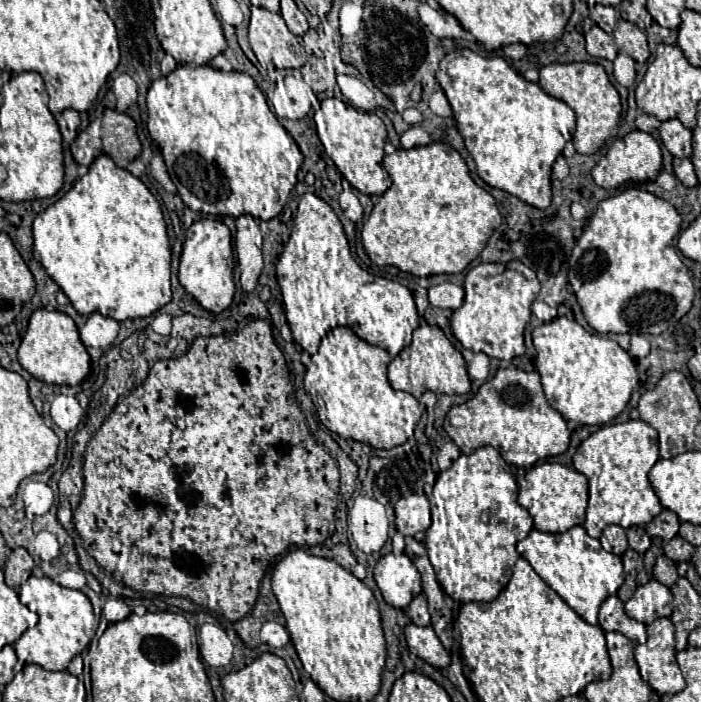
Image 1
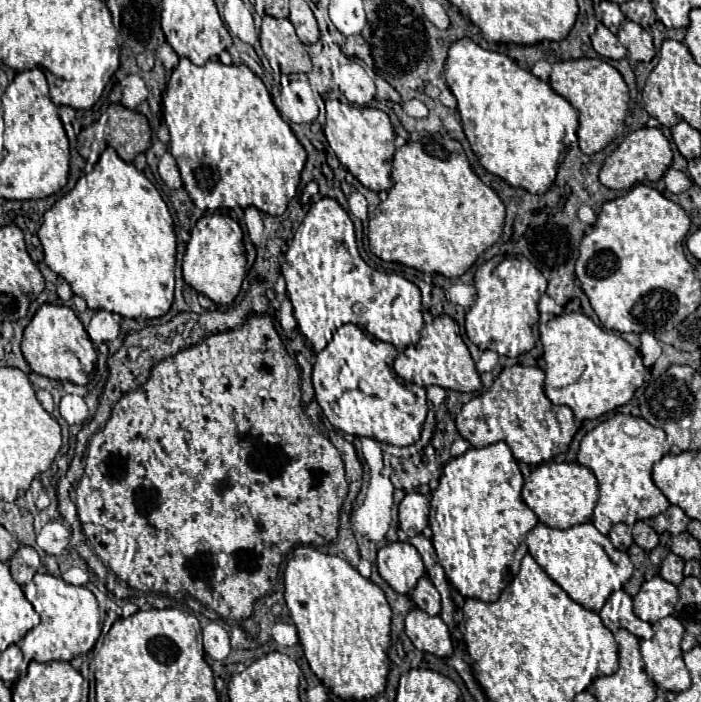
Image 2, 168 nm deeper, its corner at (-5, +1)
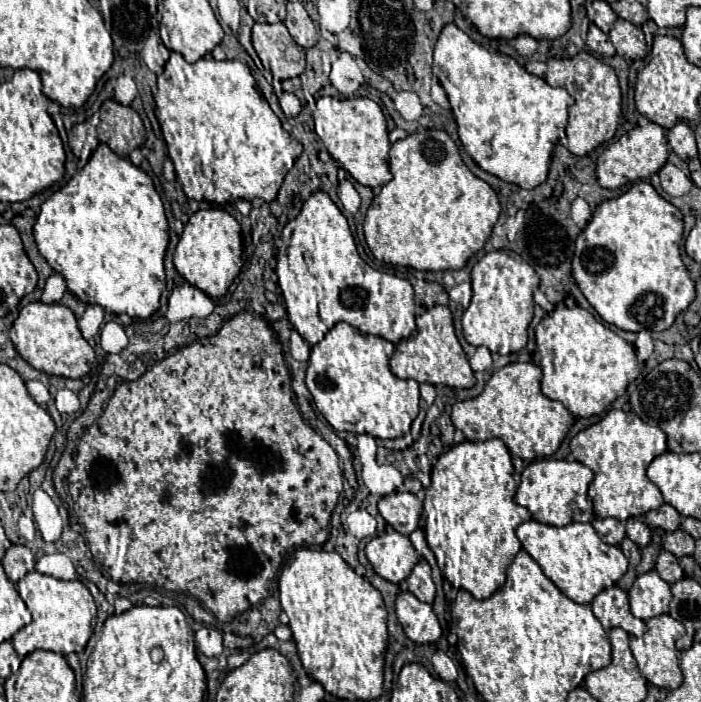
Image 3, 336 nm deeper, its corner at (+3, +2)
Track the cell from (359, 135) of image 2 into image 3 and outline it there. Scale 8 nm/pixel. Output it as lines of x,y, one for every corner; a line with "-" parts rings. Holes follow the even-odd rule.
324,96
316,102
314,110
314,124
316,134
328,148
330,156
352,174
354,180
358,180
364,186
384,186
390,182
390,166
388,166
388,130
386,130
386,118
382,108
372,98
332,98

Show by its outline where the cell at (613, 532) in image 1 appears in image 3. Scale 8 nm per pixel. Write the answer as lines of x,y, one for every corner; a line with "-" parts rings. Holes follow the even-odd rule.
594,518
592,526
598,532
598,536
606,544
612,544
612,546
618,546
622,542
622,538
626,536
624,524
620,520
616,520
616,518

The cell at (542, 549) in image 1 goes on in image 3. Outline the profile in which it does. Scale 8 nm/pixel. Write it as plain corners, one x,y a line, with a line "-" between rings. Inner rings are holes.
528,520
516,530
522,548
540,564
542,572
578,604
590,604
596,594
616,586
616,582
626,574
628,560
618,546
610,546
600,540
592,524
570,522
566,526
548,526
536,520

